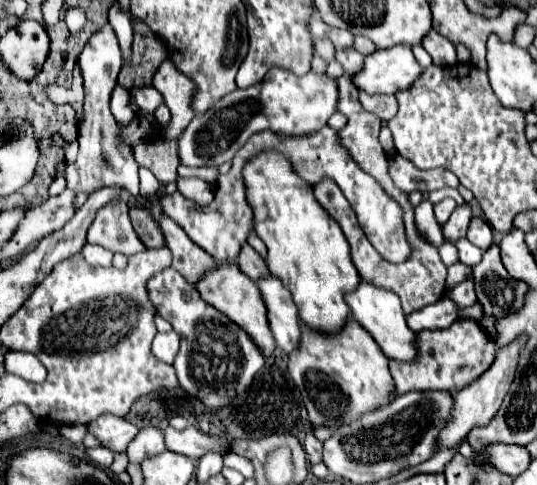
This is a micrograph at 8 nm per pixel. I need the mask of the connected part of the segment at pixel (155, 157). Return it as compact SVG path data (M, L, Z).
M157 139L137 145L134 157L140 167L149 169L163 185L177 179L177 141Z

